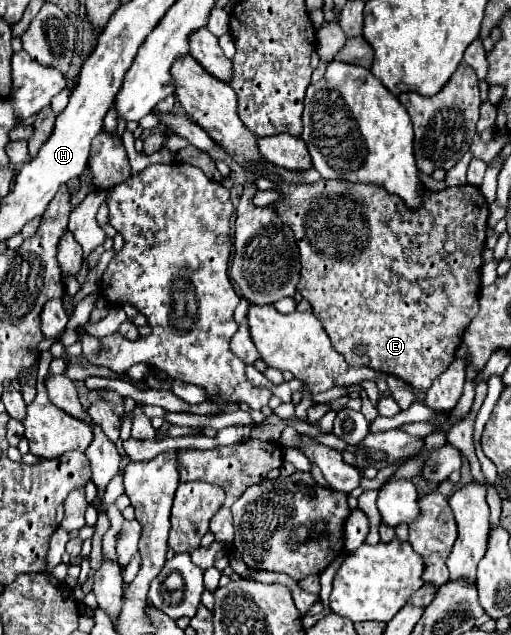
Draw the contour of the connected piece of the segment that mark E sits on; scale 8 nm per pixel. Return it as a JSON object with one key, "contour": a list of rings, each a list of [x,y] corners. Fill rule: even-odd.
{"contour":[[[267,172],[261,176],[275,182],[281,200],[273,208],[281,222],[293,230],[299,246],[301,278],[297,292],[311,304],[333,348],[345,356],[349,366],[369,366],[405,380],[415,390],[427,390],[455,360],[463,332],[479,312],[479,268],[489,216],[479,188],[465,184],[443,192],[425,192],[423,206],[409,210],[399,196],[371,184],[321,178],[313,186],[291,186],[291,182],[279,182]],[[359,346],[367,350],[361,352]]]}

